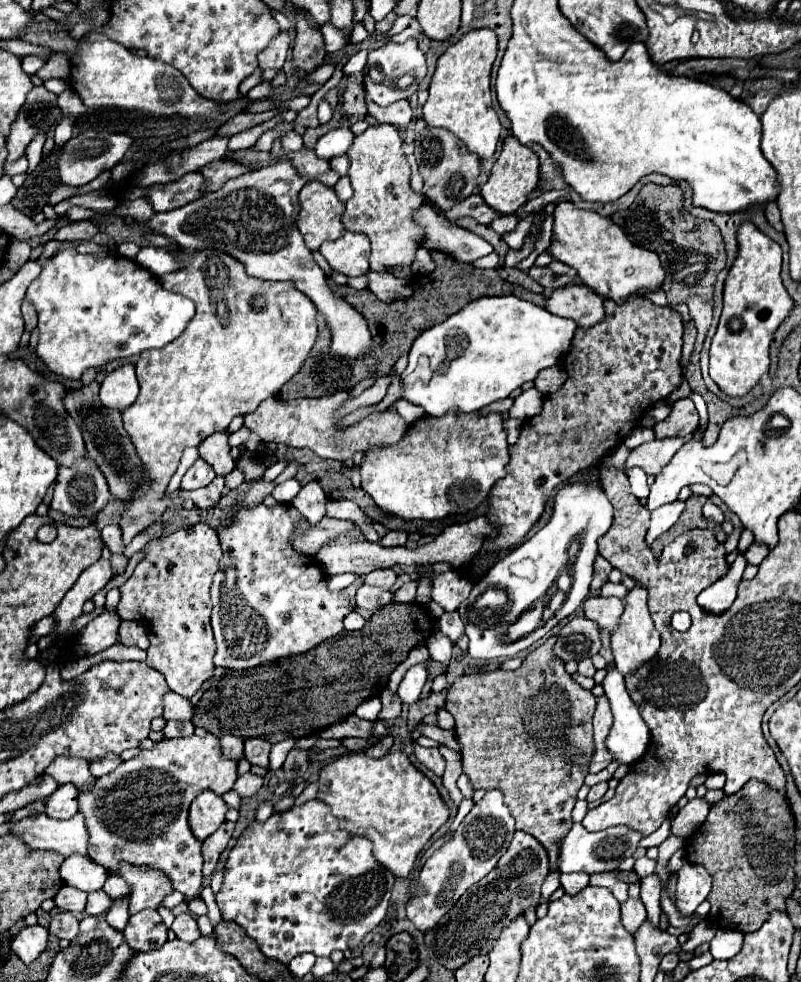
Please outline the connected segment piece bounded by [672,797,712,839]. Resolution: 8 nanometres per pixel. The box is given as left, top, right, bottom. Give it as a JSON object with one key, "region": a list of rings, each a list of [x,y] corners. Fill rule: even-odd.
{"region":[[[692,799],[688,801],[688,805],[684,805],[680,809],[680,813],[676,815],[676,819],[672,819],[672,833],[678,837],[690,837],[706,819],[708,811],[710,811],[710,803],[706,799]]]}

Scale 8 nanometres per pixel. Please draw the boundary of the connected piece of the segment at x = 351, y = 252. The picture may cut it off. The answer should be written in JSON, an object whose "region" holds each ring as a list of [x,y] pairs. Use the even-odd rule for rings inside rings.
{"region":[[[346,231],[336,241],[324,241],[320,253],[336,273],[344,273],[346,277],[360,277],[368,271],[370,241],[366,235]]]}

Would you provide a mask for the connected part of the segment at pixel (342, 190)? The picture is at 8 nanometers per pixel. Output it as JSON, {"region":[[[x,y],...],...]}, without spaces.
{"region":[[[346,175],[338,179],[338,183],[334,185],[334,189],[336,189],[340,201],[344,201],[344,203],[348,201],[348,197],[352,197],[352,185],[350,185],[350,179]]]}

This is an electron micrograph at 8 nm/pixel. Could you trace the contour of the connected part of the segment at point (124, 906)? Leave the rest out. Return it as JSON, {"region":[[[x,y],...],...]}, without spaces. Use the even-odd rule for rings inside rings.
{"region":[[[120,897],[116,901],[112,901],[108,913],[106,913],[106,921],[112,929],[116,931],[124,931],[126,921],[128,921],[128,897]]]}

